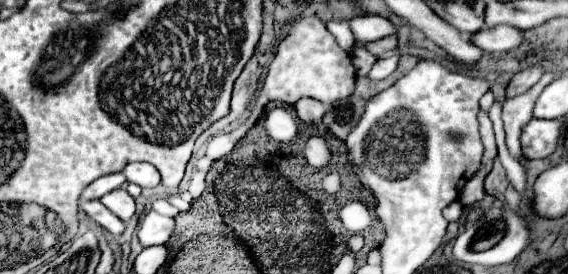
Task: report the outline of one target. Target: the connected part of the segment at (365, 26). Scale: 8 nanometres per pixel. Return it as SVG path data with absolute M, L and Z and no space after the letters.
M357 16L351 20L351 30L359 42L373 42L397 32L395 24L381 16Z

